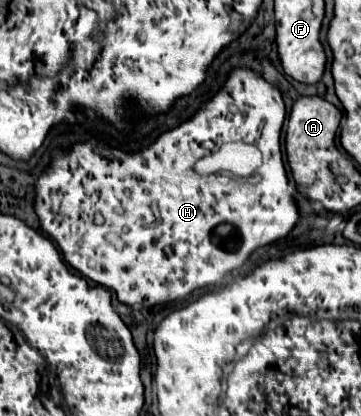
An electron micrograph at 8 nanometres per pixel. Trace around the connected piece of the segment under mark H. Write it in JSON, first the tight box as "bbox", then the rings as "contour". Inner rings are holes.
{"bbox":[35,67,301,307],"contour":[[[237,67],[229,73],[227,81],[223,83],[223,87],[217,91],[217,95],[213,95],[211,99],[203,101],[201,107],[195,111],[193,117],[189,117],[187,121],[183,121],[181,125],[177,125],[175,129],[167,131],[167,133],[161,133],[151,145],[135,151],[135,153],[129,153],[129,151],[123,151],[123,149],[115,149],[111,147],[105,139],[101,137],[91,137],[87,141],[77,141],[73,143],[69,149],[55,149],[51,153],[51,163],[45,167],[45,171],[41,173],[41,177],[37,179],[35,183],[35,213],[39,217],[39,223],[41,223],[41,229],[59,245],[65,261],[75,269],[79,271],[81,275],[93,279],[95,283],[107,287],[107,289],[113,289],[119,297],[121,303],[125,305],[143,305],[143,307],[153,307],[153,305],[161,305],[161,303],[169,303],[169,301],[177,301],[177,299],[185,299],[189,293],[193,293],[195,289],[201,289],[201,287],[209,287],[209,285],[217,285],[223,281],[225,275],[229,275],[233,269],[239,269],[241,265],[245,265],[245,261],[249,259],[249,255],[259,249],[259,247],[265,247],[265,245],[271,245],[275,243],[277,239],[283,239],[287,237],[301,213],[299,213],[299,207],[297,207],[297,201],[293,197],[293,191],[291,191],[291,183],[289,183],[289,177],[287,177],[287,171],[285,171],[285,165],[283,165],[283,155],[281,155],[281,129],[283,129],[283,121],[285,121],[285,99],[283,99],[283,93],[279,89],[279,85],[275,83],[269,83],[259,71],[255,69],[247,69],[247,67]],[[227,141],[243,141],[243,143],[251,143],[255,147],[259,147],[259,151],[263,153],[263,165],[257,169],[255,175],[247,177],[247,179],[237,179],[229,173],[219,173],[219,175],[207,175],[207,177],[201,177],[193,171],[193,163],[197,159],[201,159],[203,155],[207,153],[213,153],[217,151],[223,143]]]}

